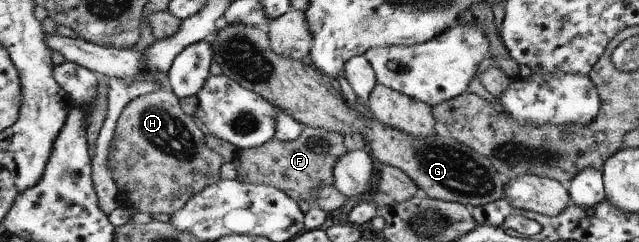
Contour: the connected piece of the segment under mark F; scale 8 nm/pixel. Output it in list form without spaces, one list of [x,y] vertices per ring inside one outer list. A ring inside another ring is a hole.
[[[303,126],[299,137],[281,141],[271,137],[259,147],[242,149],[236,162],[236,179],[248,184],[263,184],[281,190],[296,203],[306,201],[313,206],[317,189],[333,183],[332,167],[347,152],[343,136],[321,128]]]

